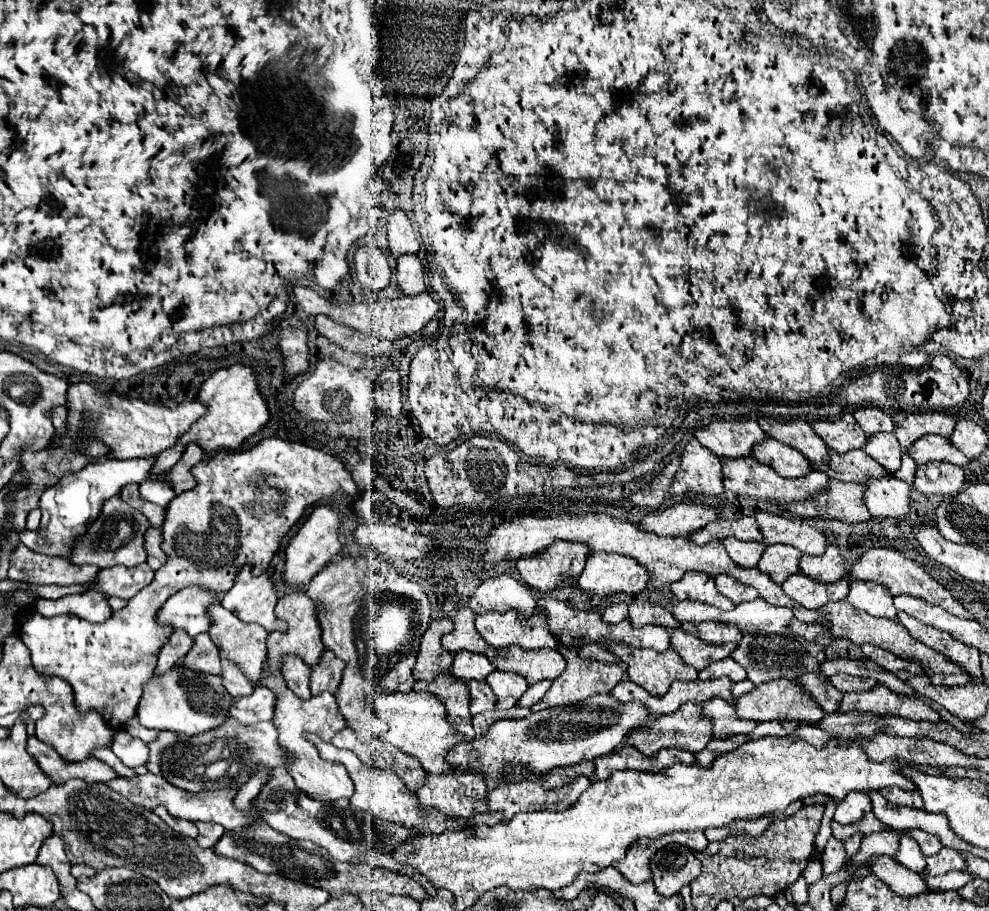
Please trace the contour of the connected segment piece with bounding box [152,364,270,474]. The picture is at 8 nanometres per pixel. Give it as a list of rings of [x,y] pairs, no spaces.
[[[230,366],[230,368],[222,368],[222,370],[216,370],[200,388],[198,388],[198,396],[196,396],[204,406],[206,406],[206,414],[196,420],[192,424],[192,428],[188,432],[184,432],[176,444],[164,452],[160,452],[156,456],[156,464],[152,466],[152,472],[164,472],[164,470],[170,470],[182,456],[184,448],[190,444],[190,442],[196,442],[204,454],[208,456],[214,456],[218,452],[224,452],[224,450],[234,450],[238,448],[248,436],[256,434],[270,418],[270,412],[268,412],[268,406],[260,394],[260,390],[256,388],[256,376],[254,372],[248,368],[248,366]]]

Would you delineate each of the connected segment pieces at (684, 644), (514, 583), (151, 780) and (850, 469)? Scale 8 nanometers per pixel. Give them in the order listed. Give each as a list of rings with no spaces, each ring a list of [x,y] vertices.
[[[680,628],[672,630],[670,646],[684,660],[684,664],[694,666],[696,670],[702,670],[708,664],[730,656],[730,652],[736,648],[736,644],[724,644],[724,646],[720,646],[720,644],[706,644],[700,638],[694,638],[694,636],[682,632]]]
[[[496,576],[496,578],[486,578],[476,592],[470,596],[468,606],[472,608],[474,614],[484,614],[488,610],[498,610],[498,612],[508,612],[516,610],[518,620],[526,624],[536,612],[536,602],[532,598],[532,592],[512,576]]]
[[[150,772],[144,774],[144,776],[134,776],[134,778],[116,778],[116,780],[104,782],[104,784],[110,790],[118,792],[120,796],[128,798],[132,804],[142,806],[146,810],[154,810],[156,806],[164,806],[176,818],[184,818],[184,820],[192,820],[192,822],[208,820],[208,822],[222,824],[226,830],[240,830],[248,822],[260,818],[260,812],[254,810],[254,808],[250,808],[248,812],[236,810],[232,806],[232,798],[234,798],[236,790],[230,790],[230,788],[224,788],[224,790],[202,790],[198,794],[192,794],[192,792],[186,792],[186,790],[180,790],[180,788],[168,784],[168,780],[164,780],[162,776],[152,776]]]
[[[830,450],[828,464],[812,464],[816,470],[826,472],[832,480],[842,482],[858,482],[864,484],[868,480],[884,480],[884,476],[894,476],[886,468],[880,468],[864,450],[850,450],[846,454],[836,454]]]

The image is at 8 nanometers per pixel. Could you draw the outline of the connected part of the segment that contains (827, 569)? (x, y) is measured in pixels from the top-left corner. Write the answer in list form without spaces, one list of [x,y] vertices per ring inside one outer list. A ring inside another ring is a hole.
[[[828,544],[822,556],[804,554],[800,558],[800,572],[808,574],[812,580],[818,580],[818,582],[836,582],[846,576],[846,568],[844,568],[840,550],[832,544]]]

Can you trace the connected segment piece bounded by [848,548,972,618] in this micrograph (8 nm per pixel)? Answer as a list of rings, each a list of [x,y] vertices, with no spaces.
[[[870,548],[868,552],[864,552],[854,564],[852,564],[852,570],[848,574],[850,580],[870,580],[870,582],[878,582],[882,584],[892,596],[898,596],[898,594],[910,594],[910,596],[918,596],[918,598],[924,598],[926,602],[930,604],[936,604],[936,606],[942,606],[944,610],[948,610],[950,614],[956,614],[956,616],[962,616],[962,618],[972,618],[972,614],[968,614],[954,598],[952,594],[940,586],[928,572],[924,572],[916,562],[912,562],[910,558],[906,558],[904,554],[896,552],[892,548]]]

